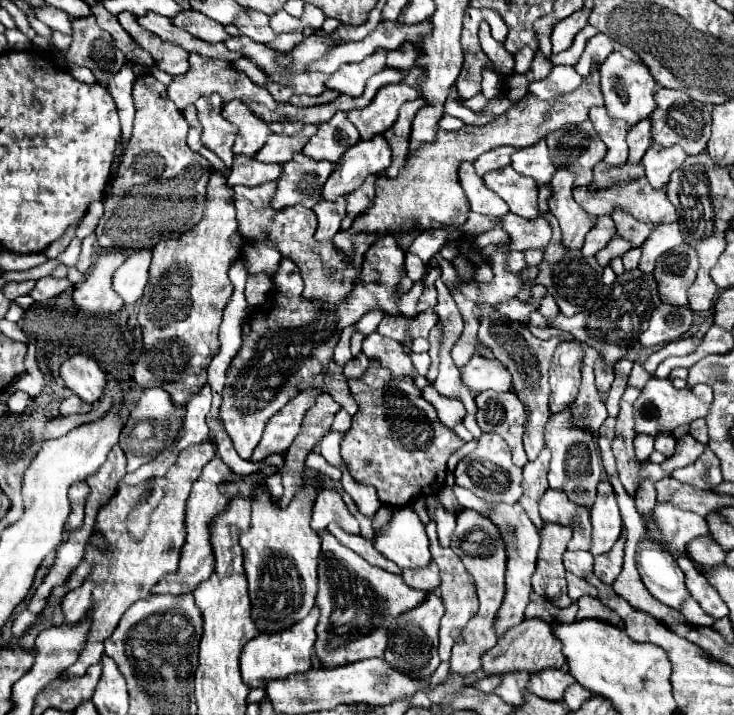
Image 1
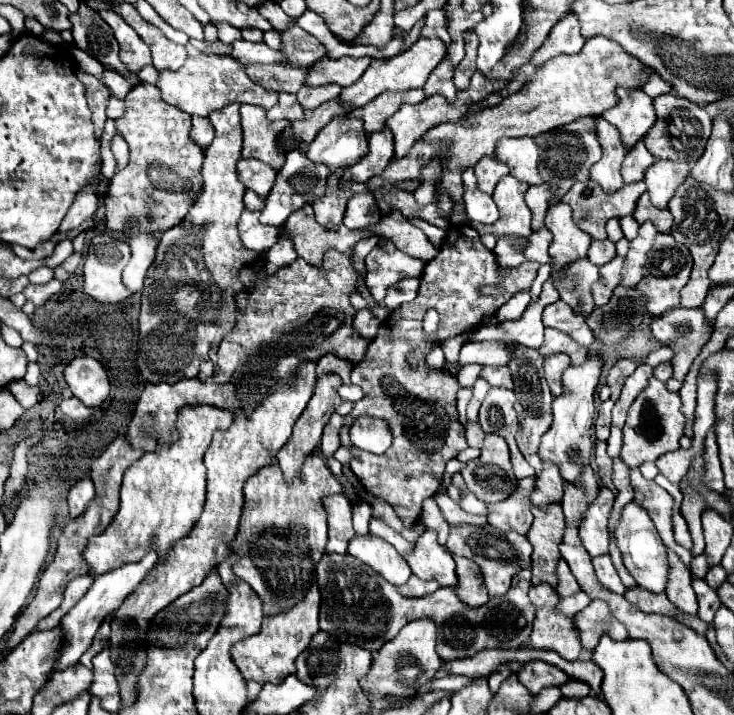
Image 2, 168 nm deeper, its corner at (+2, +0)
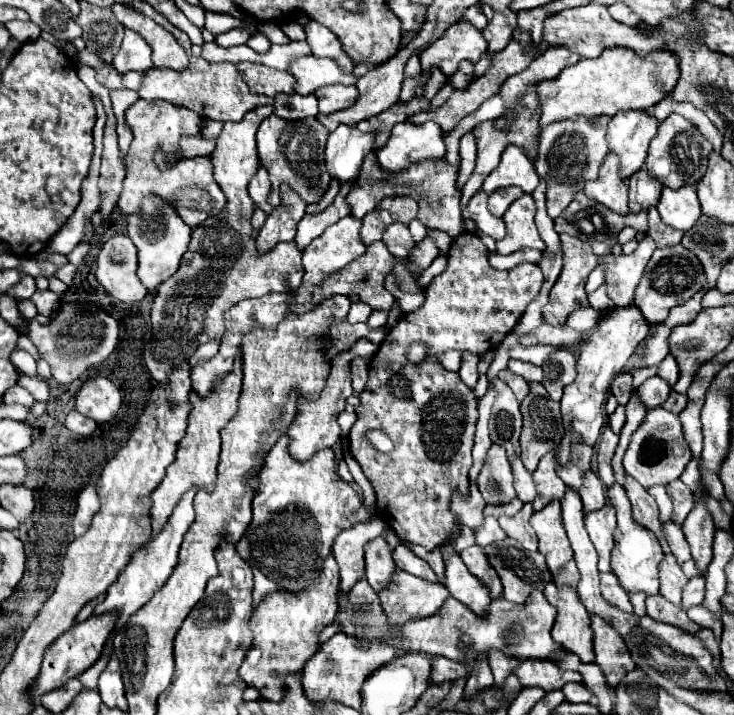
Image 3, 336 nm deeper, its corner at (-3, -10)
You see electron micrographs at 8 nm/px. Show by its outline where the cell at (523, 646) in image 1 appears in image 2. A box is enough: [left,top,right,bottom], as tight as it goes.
[529,584,583,660]

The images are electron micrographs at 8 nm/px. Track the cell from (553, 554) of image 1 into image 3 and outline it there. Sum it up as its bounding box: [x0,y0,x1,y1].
[530,500,572,576]

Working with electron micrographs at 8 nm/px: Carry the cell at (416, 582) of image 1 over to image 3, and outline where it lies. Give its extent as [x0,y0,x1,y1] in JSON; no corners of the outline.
[380,570,448,630]

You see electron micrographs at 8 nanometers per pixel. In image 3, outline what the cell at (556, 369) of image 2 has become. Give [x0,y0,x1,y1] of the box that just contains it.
[544,350,576,402]

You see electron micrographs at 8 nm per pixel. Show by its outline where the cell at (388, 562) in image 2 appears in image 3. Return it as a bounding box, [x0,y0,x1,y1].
[364,538,396,592]

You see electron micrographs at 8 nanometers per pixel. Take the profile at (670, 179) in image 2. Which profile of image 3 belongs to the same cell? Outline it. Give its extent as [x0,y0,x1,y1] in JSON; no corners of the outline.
[656,186,700,232]

